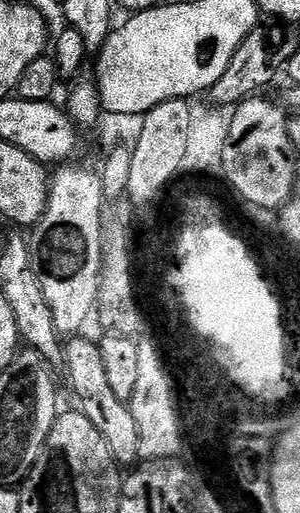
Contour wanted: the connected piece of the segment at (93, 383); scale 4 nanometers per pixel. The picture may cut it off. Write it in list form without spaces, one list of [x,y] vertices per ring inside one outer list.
[[[81,338],[70,339],[64,345],[63,365],[64,371],[69,371],[69,384],[77,395],[76,407],[89,419],[91,426],[95,426],[95,430],[103,434],[103,442],[107,442],[113,459],[118,465],[125,466],[133,463],[136,465],[141,460],[141,455],[139,454],[139,425],[135,422],[133,412],[126,401],[120,400],[111,391],[111,385],[103,367],[103,354],[100,347],[94,341],[92,344],[89,340],[77,339]]]

